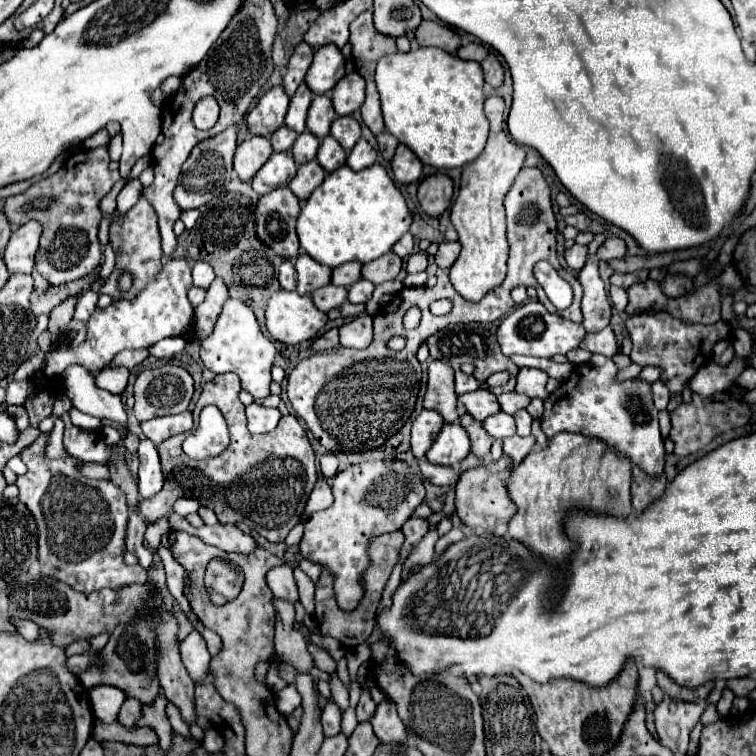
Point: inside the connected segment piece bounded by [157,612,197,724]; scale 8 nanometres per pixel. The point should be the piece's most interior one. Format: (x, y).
(177, 685)

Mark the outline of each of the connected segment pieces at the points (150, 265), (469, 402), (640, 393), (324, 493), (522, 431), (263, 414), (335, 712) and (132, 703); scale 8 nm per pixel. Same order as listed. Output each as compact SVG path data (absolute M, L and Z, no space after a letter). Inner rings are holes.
M141 196L139 202L125 214L123 220L119 220L119 214L117 214L117 212L115 212L113 216L115 216L115 222L111 224L109 238L111 238L113 250L115 250L115 252L121 252L121 254L117 256L115 270L111 272L111 276L107 278L107 282L101 286L99 294L109 294L113 300L132 300L147 286L147 282L149 282L149 280L159 272L159 268L161 268L161 244L159 244L157 214L155 214L153 206ZM121 234L123 234L123 236L121 236ZM151 250L157 250L157 258L155 258L155 254L153 254ZM123 272L129 272L131 278L133 278L133 284L129 292L119 290L119 278L121 278Z
M483 388L473 390L469 394L463 394L463 396L459 396L459 400L467 408L467 412L477 420L485 420L487 416L501 410L501 406L497 402L497 396L491 394L489 390L483 390Z
M593 354L589 362L575 366L567 382L549 394L541 416L541 430L551 438L557 432L577 432L599 438L629 456L633 464L651 476L659 476L665 466L665 448L659 432L657 408L653 404L651 382L639 378L617 380L617 366L611 358ZM639 400L639 410L631 410L631 402Z
M319 478L309 500L307 500L307 506L305 506L305 516L311 516L313 512L319 512L319 510L325 510L333 504L333 494L331 494L331 488L327 484L327 480Z
M521 409L519 412L513 414L515 422L517 422L517 434L519 436L529 436L531 434L531 427L533 423L533 418L526 409Z
M257 402L247 406L247 424L251 434L273 432L279 420L281 420L281 412L277 408L265 408L265 406L259 406Z
M329 702L323 712L321 712L321 722L323 722L323 732L325 736L337 736L341 732L341 710L337 708L335 702Z
M127 696L125 704L123 704L123 712L119 712L117 722L119 722L121 726L125 726L125 728L137 728L137 722L139 722L141 714L143 714L143 704L141 704L141 700L137 700L137 698L133 698L133 696Z

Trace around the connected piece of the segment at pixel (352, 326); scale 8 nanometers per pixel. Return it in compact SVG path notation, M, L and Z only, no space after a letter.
M363 314L355 318L349 324L343 324L339 328L339 342L345 348L367 348L373 342L373 328L371 328L371 316Z

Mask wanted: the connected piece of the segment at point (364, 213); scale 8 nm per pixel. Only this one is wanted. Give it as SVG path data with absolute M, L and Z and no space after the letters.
M373 164L361 172L341 166L327 174L325 182L305 202L297 218L297 236L301 248L313 260L337 268L351 260L365 264L383 256L409 230L409 226L411 212L405 198L381 164Z

